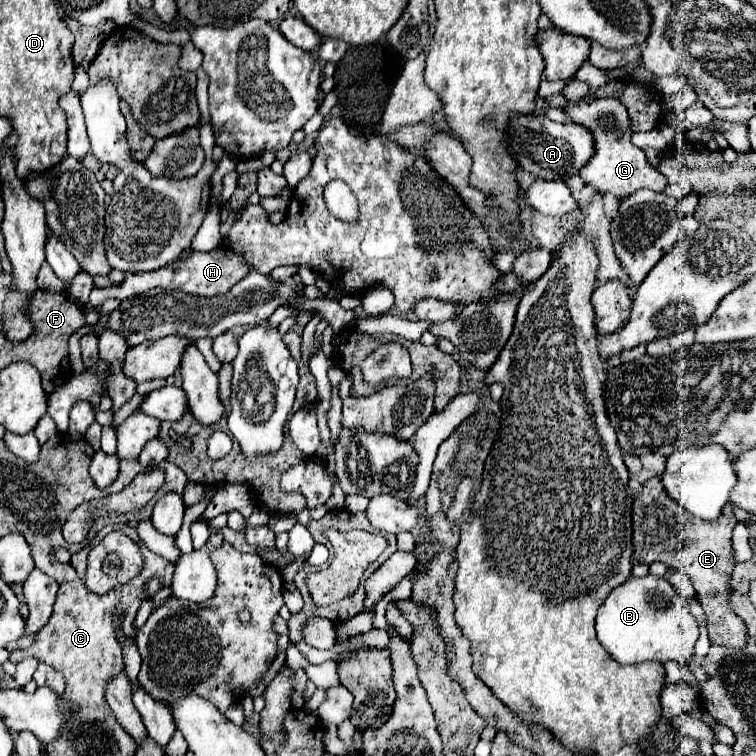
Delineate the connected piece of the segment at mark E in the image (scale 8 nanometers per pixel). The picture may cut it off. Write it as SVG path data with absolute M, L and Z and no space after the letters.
M655 475L643 483L641 493L633 501L633 561L653 563L663 561L677 571L685 571L697 591L697 597L707 615L707 631L711 643L741 649L747 643L747 627L729 607L729 575L733 571L733 549L731 533L739 523L735 519L733 507L723 509L721 517L713 521L703 521L693 517L685 507L681 507L671 495L667 495L661 477Z

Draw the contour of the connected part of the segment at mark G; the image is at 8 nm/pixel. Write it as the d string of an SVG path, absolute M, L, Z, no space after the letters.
M585 97L579 101L571 101L565 109L565 115L591 131L593 141L597 143L597 151L593 153L593 159L581 167L579 175L585 183L589 183L595 191L611 191L615 197L623 199L631 193L635 193L641 187L647 187L651 191L663 191L667 185L667 179L647 163L643 149L635 147L631 143L631 119L625 111L625 107L617 99L601 99L601 97Z

